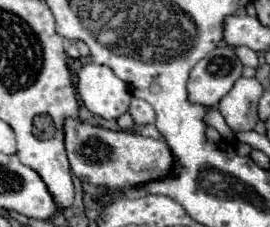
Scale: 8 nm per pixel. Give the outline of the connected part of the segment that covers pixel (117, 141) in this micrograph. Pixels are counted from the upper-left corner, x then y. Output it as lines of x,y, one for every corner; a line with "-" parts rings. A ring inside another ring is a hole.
80,118
64,120
64,146
70,162
70,170
82,180
106,188
132,188
146,184
148,180
160,180
172,172
172,152
164,140
144,138
136,132
108,130
82,122

